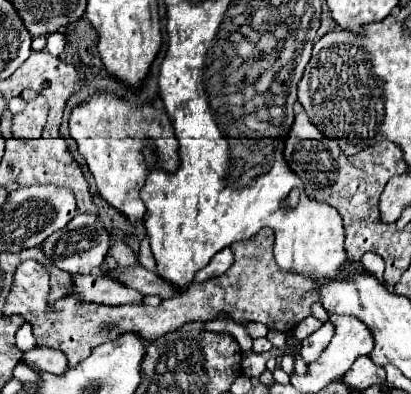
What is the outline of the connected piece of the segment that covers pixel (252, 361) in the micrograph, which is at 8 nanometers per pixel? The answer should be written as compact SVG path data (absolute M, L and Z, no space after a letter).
M283 345L281 349L273 349L273 351L261 354L254 353L251 350L243 352L241 366L245 375L249 377L260 377L266 370L266 363L270 359L270 356L277 357L281 353L289 353L289 345Z

